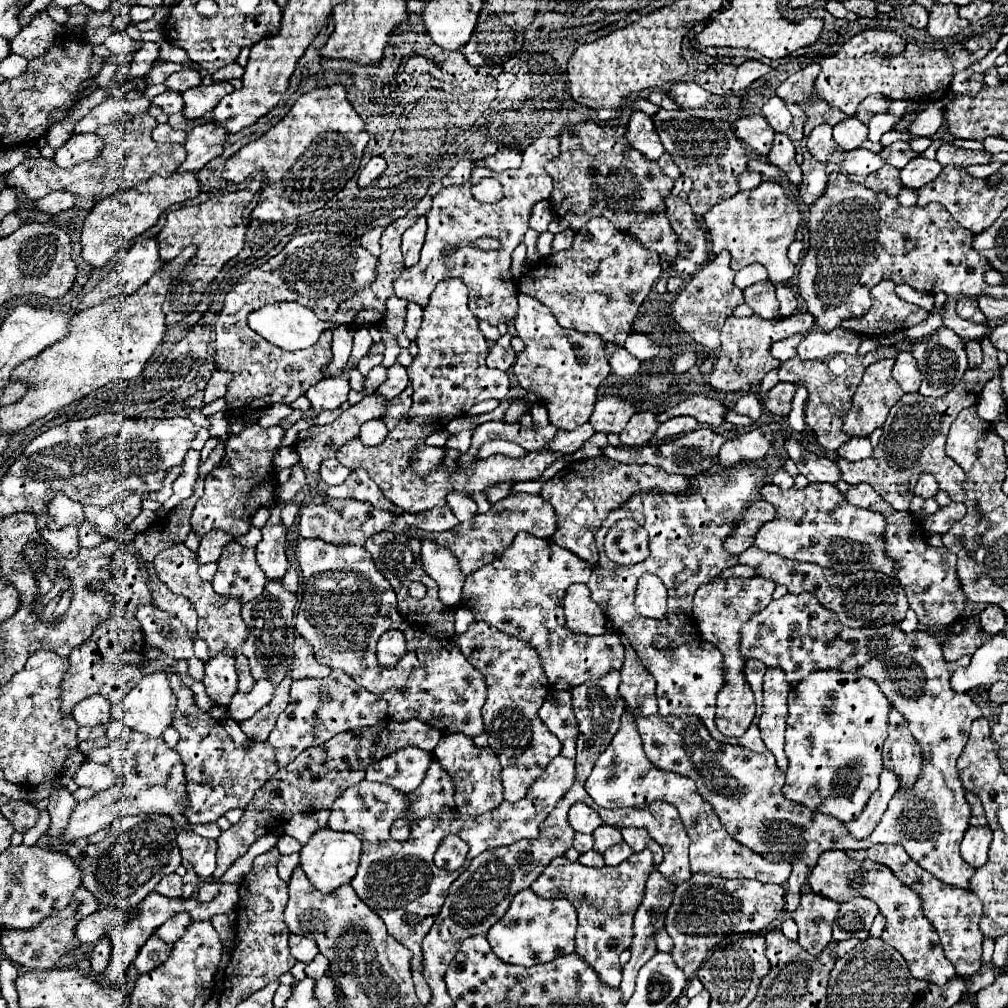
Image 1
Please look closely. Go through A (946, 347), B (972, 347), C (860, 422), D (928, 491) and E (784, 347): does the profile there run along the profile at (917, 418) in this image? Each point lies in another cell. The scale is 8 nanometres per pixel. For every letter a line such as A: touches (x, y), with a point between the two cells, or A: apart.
A: touches (944, 393)
B: touches (982, 358)
C: touches (891, 408)
D: touches (920, 475)
E: apart

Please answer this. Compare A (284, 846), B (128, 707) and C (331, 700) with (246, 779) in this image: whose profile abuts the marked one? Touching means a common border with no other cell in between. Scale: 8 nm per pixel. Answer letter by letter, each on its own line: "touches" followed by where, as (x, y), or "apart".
A: apart
B: touches (173, 693)
C: touches (275, 751)

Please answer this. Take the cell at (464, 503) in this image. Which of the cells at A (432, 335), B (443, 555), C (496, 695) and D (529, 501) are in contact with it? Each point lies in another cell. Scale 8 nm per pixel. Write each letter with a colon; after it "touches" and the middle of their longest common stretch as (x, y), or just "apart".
A: touches (455, 489)
B: apart
C: apart
D: touches (467, 519)

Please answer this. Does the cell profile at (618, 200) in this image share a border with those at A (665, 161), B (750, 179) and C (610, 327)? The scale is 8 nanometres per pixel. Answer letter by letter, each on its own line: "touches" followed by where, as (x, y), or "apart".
A: touches (663, 172)
B: apart
C: touches (606, 220)

